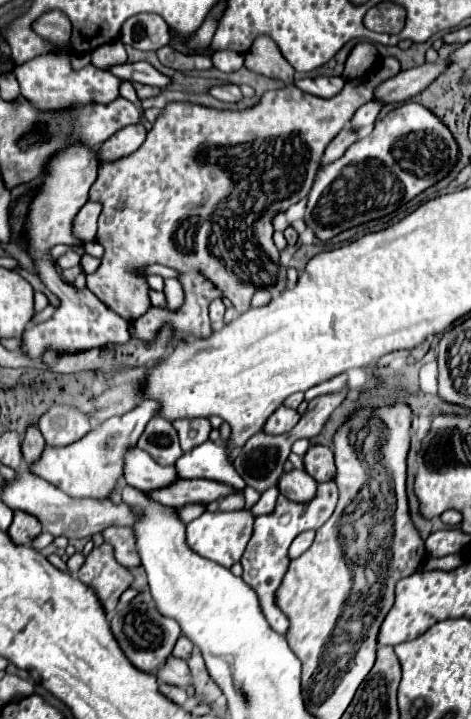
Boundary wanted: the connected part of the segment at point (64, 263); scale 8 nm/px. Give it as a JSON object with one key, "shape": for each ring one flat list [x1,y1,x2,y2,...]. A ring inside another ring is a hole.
{"shape":[[67,251,65,255,61,255,61,257,57,259,57,265,59,265,61,269,69,269,69,267,79,265,79,261,81,261,79,253,71,253,71,251]]}

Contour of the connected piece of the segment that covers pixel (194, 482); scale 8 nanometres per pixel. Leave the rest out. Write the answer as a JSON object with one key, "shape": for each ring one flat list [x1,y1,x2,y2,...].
{"shape":[[177,479,173,487,161,487,161,491,147,491,157,503,169,507,181,507,187,503,211,503,219,497,235,493,223,483,213,483,211,479]]}

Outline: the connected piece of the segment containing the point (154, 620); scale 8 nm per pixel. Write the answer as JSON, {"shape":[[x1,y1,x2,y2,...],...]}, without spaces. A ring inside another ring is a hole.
{"shape":[[131,601,125,609,119,609,113,619,111,619,111,631,121,647,121,651,125,653,125,657,133,663,133,667,137,667,139,671,145,673,155,673,159,667,165,665,165,659,171,655,173,645,177,641,177,637,181,635,181,629,177,627,177,623,169,617,163,617,157,609,139,603,139,601]]}

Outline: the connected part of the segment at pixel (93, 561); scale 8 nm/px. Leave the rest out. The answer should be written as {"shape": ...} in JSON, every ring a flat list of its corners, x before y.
{"shape":[[103,543,101,547,93,547,93,551,87,555,77,579,97,593,107,617,111,617,121,593,131,585,133,575,115,561,113,547]]}

